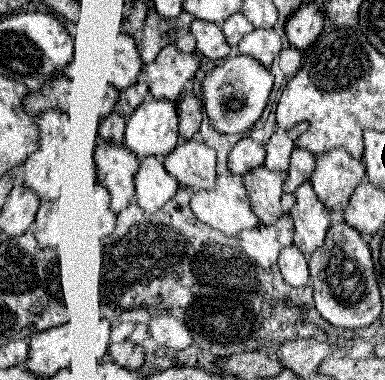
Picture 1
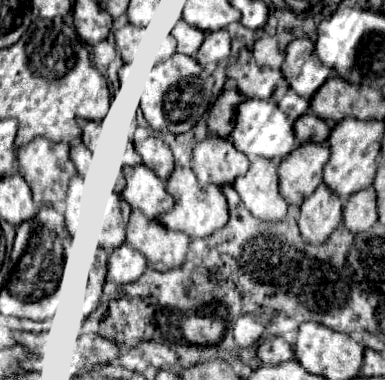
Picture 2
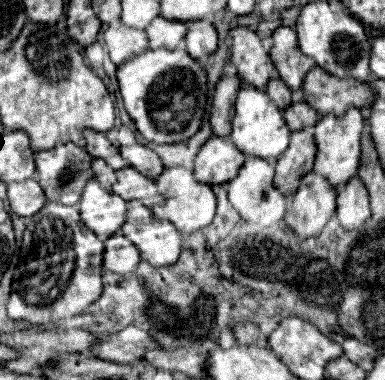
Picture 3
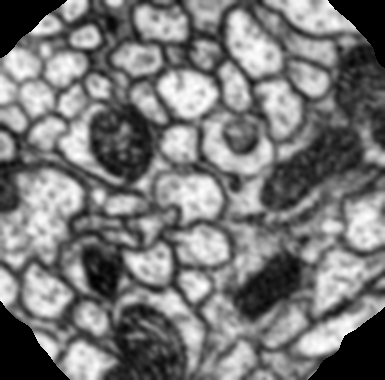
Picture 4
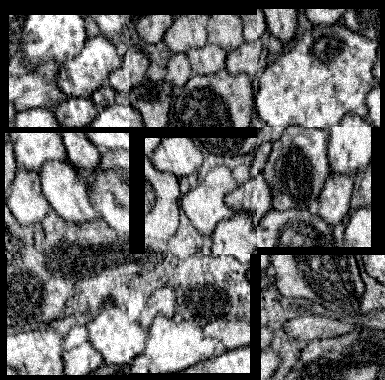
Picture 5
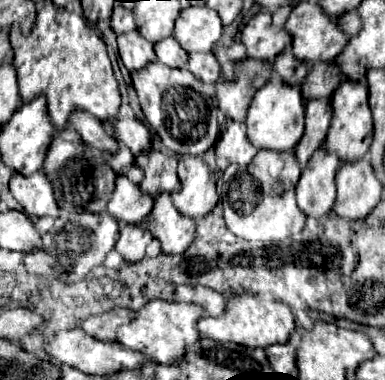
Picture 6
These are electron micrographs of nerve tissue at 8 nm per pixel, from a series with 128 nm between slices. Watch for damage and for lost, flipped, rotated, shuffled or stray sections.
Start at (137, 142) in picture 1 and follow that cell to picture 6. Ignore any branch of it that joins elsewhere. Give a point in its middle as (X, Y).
(276, 119)

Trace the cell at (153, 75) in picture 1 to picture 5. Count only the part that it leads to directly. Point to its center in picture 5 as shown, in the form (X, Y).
(130, 66)

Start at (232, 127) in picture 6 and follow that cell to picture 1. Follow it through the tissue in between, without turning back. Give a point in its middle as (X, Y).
(192, 165)

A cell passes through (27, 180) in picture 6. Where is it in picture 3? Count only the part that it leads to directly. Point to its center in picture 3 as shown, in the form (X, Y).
(26, 197)

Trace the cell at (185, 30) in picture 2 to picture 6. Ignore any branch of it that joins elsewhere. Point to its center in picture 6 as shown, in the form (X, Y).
(169, 52)

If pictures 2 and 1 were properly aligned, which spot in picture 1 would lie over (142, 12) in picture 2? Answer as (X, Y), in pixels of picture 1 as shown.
(259, 15)

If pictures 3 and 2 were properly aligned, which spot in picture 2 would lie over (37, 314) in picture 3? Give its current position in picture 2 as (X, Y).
(25, 311)

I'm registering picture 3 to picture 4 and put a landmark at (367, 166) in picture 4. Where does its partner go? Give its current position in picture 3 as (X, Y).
(335, 314)

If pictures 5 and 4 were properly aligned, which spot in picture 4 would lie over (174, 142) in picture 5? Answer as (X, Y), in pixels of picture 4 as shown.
(172, 126)

